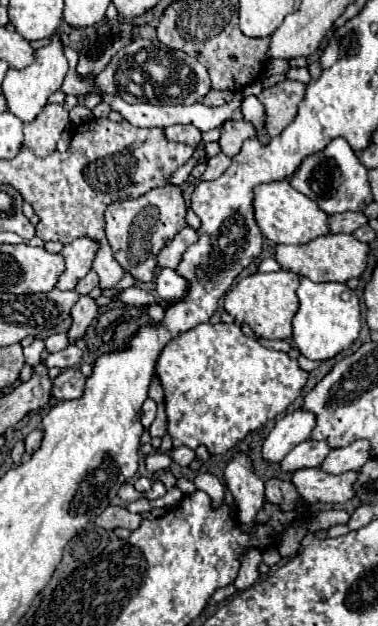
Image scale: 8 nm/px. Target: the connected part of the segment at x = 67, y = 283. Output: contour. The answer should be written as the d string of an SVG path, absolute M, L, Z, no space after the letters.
M79 237L63 247L61 255L65 257L65 273L59 277L57 287L61 291L75 289L77 281L85 277L93 265L93 257L97 255L99 243L91 237Z

